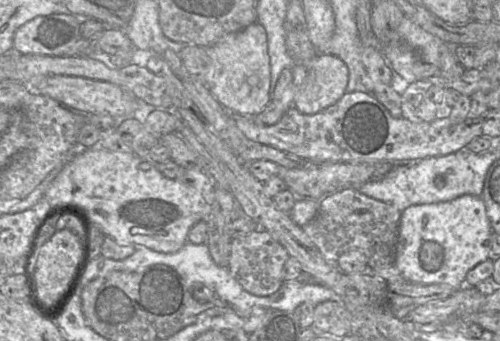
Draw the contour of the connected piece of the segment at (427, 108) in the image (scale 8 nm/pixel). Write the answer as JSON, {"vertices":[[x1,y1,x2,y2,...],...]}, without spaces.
{"vertices":[[427,80,410,83,401,94,401,109,404,118,414,122,431,122,440,118,440,107,427,95,426,90,433,85]]}

